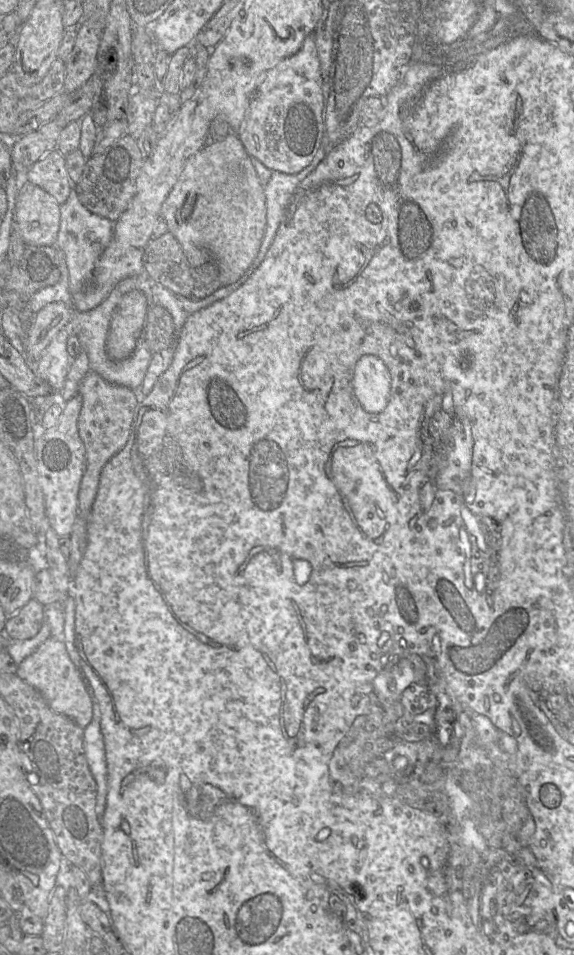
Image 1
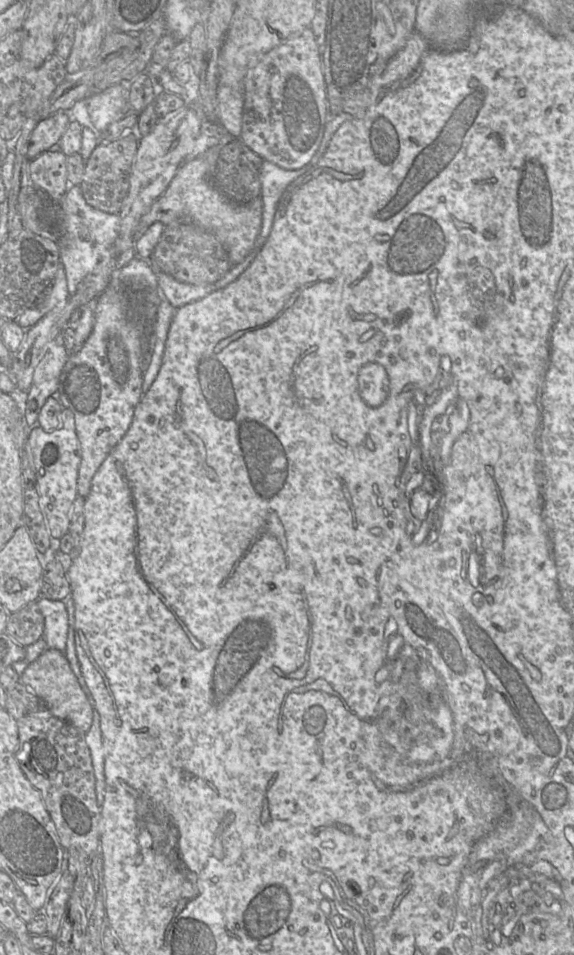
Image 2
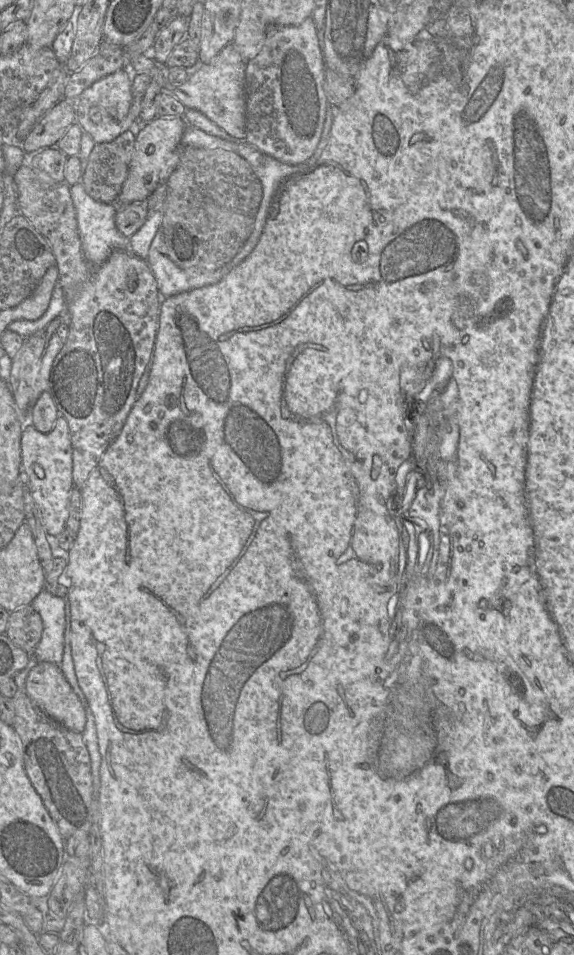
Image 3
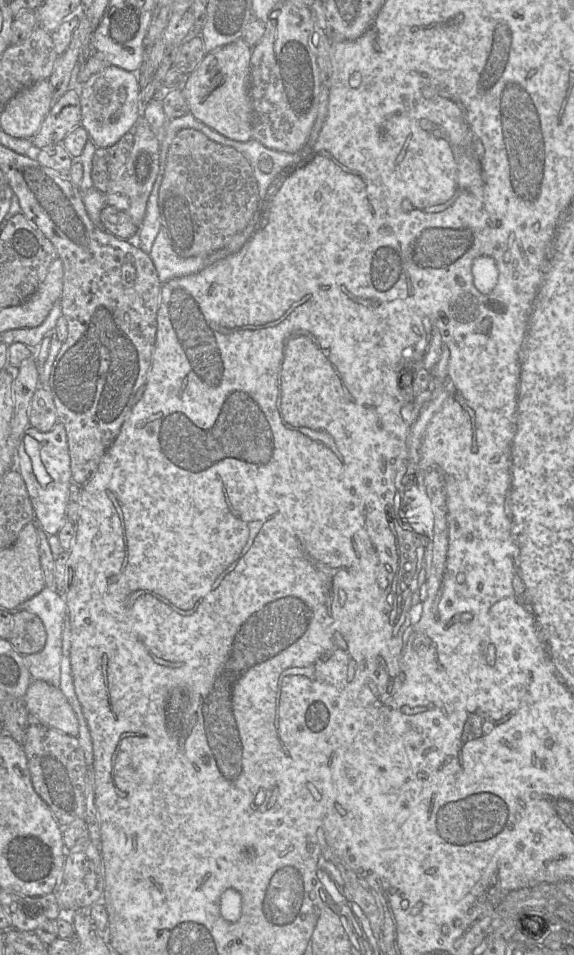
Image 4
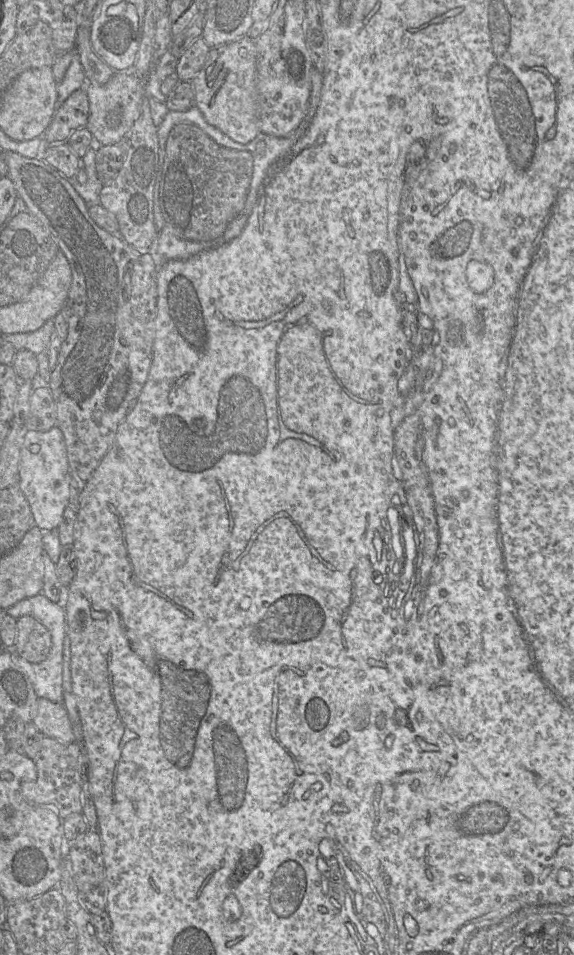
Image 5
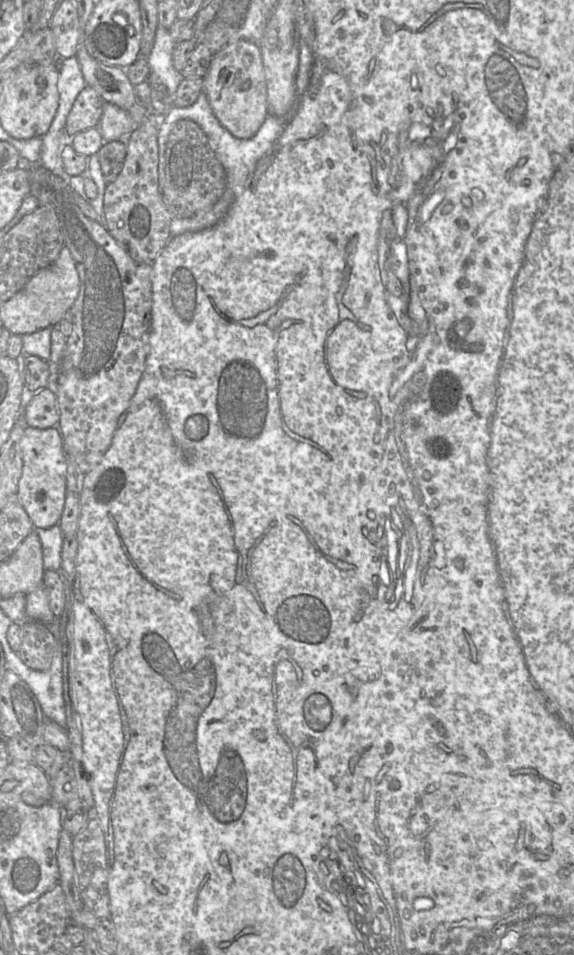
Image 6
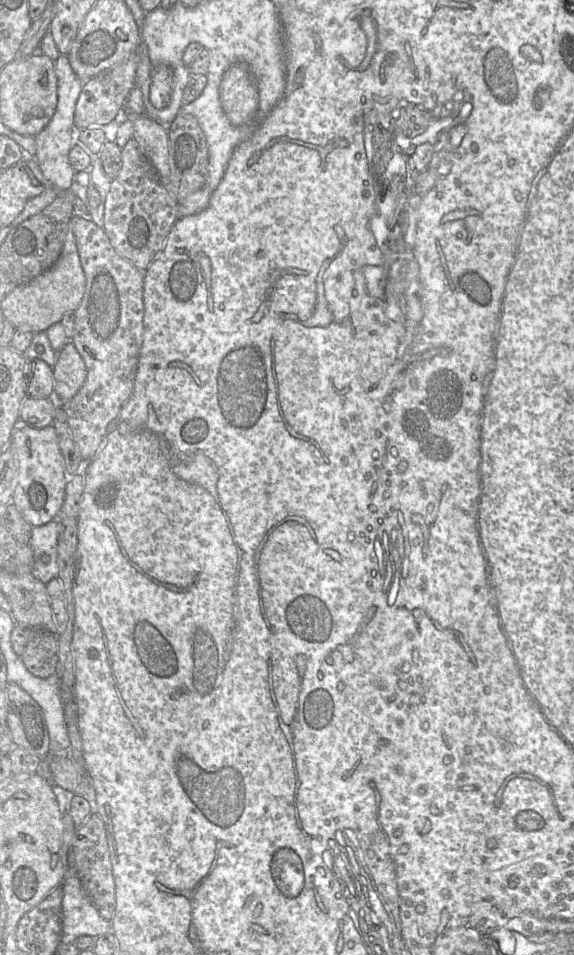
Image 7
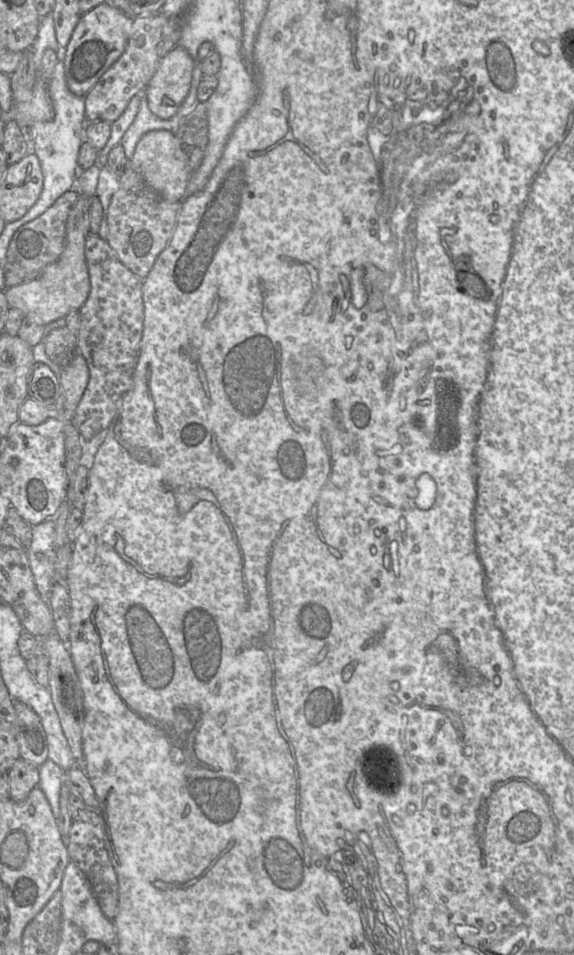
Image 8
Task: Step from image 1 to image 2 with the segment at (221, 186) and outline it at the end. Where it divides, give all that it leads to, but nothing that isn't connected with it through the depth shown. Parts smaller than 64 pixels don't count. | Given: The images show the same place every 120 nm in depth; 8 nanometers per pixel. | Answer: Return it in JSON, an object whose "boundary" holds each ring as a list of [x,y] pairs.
{"boundary":[[[213,146],[181,165],[166,191],[141,218],[134,232],[135,243],[156,221],[165,226],[189,222],[212,233],[222,243],[232,266],[241,263],[249,255],[261,231],[263,202],[260,196],[248,204],[236,204],[214,185],[212,179],[222,147],[224,146]]]}

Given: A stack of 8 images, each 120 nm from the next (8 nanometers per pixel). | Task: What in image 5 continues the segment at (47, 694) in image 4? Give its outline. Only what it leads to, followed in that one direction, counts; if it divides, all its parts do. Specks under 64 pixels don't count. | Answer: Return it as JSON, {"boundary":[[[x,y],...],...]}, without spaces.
{"boundary":[[[38,697],[37,713],[32,722],[47,737],[63,744],[75,742],[72,724],[63,703]]]}

